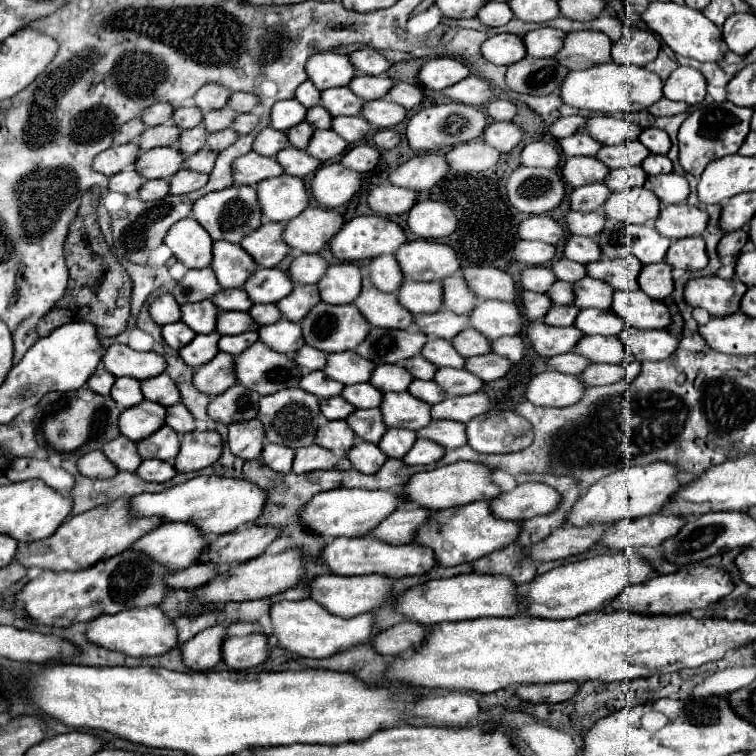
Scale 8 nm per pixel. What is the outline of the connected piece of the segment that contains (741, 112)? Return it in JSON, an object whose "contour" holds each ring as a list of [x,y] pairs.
{"contour":[[[727,100],[719,102],[719,104],[713,102],[709,106],[695,108],[681,124],[681,130],[677,136],[679,164],[683,166],[683,170],[693,174],[695,178],[699,178],[709,162],[719,160],[729,154],[737,154],[739,146],[743,144],[745,136],[749,134],[751,114],[753,114],[751,108],[741,108],[741,106],[735,106],[733,102],[727,102]]]}

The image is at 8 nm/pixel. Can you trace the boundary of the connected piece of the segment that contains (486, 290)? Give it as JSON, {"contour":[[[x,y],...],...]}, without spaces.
{"contour":[[[475,266],[475,268],[461,268],[465,282],[473,290],[479,300],[503,300],[515,298],[515,280],[493,266]]]}

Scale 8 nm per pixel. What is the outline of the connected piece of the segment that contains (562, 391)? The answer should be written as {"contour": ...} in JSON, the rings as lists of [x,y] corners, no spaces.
{"contour":[[[541,372],[527,384],[525,398],[535,406],[571,406],[583,396],[585,386],[577,376]]]}

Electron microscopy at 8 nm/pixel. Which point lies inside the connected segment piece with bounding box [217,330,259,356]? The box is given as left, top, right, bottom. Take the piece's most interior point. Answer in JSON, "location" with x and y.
{"location":[234,345]}

